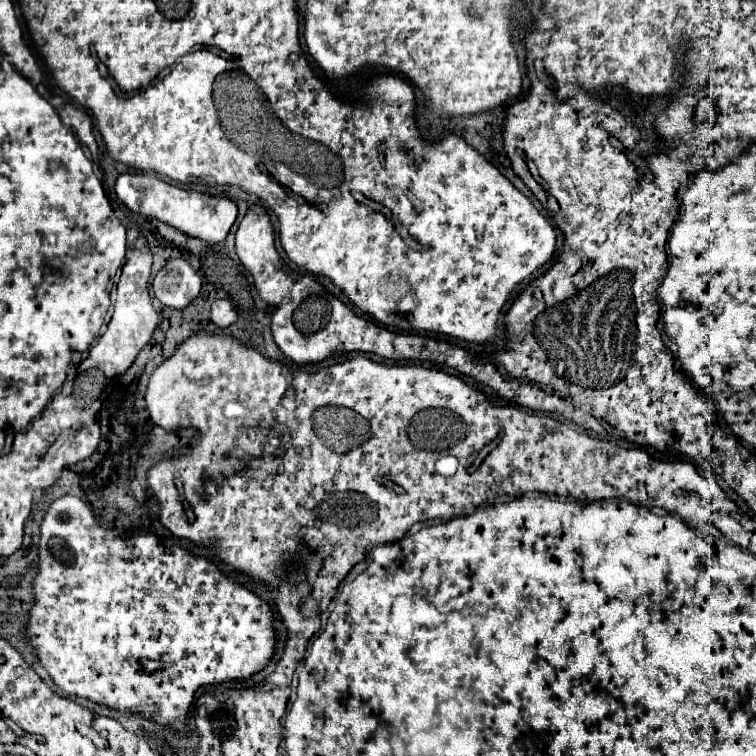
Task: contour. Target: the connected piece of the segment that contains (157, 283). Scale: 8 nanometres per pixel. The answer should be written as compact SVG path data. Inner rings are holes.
M185 259L169 261L153 279L153 293L173 309L185 309L201 291L201 277Z

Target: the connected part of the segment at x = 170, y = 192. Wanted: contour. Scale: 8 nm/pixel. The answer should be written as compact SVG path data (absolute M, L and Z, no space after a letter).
M123 173L115 183L115 193L121 203L125 203L133 213L155 217L175 229L179 229L183 235L189 235L193 239L205 241L209 245L223 243L231 225L237 219L237 205L229 201L227 197L209 197L197 191L185 191L179 187L173 187L157 177L149 175L131 175Z

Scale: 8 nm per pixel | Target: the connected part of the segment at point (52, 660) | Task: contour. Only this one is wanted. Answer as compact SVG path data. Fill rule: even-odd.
M71 495L53 501L41 523L39 575L35 579L35 605L29 615L27 635L41 659L41 665L47 669L55 685L65 695L77 695L77 697L91 699L95 703L105 703L123 713L141 713L149 719L155 719L161 725L173 727L179 733L189 731L185 725L185 717L197 687L207 683L221 683L229 679L247 679L255 671L263 669L273 655L273 637L275 637L269 603L261 601L257 595L253 595L249 589L241 587L239 583L223 577L209 559L193 557L193 555L173 555L171 549L161 545L153 533L137 533L129 539L117 537L113 531L103 529L95 521L93 511L81 499L75 499Z

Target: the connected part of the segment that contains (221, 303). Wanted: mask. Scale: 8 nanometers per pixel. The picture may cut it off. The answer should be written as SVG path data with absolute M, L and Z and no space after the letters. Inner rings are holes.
M217 299L217 301L211 305L211 321L213 321L217 327L225 329L225 327L229 327L231 323L235 323L235 319L237 319L237 311L235 311L235 307L231 305L231 301L227 301L227 299Z

